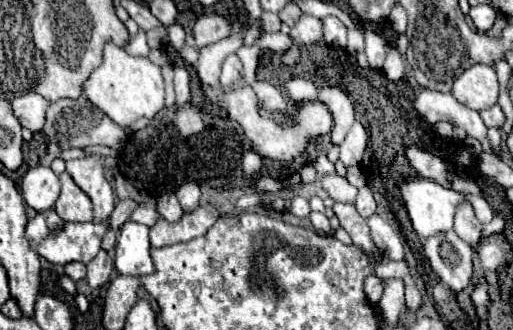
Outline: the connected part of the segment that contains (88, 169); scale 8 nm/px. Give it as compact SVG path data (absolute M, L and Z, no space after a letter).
M84 157L66 161L66 171L74 183L90 197L94 205L94 221L106 221L114 209L114 191L100 167L100 157Z

